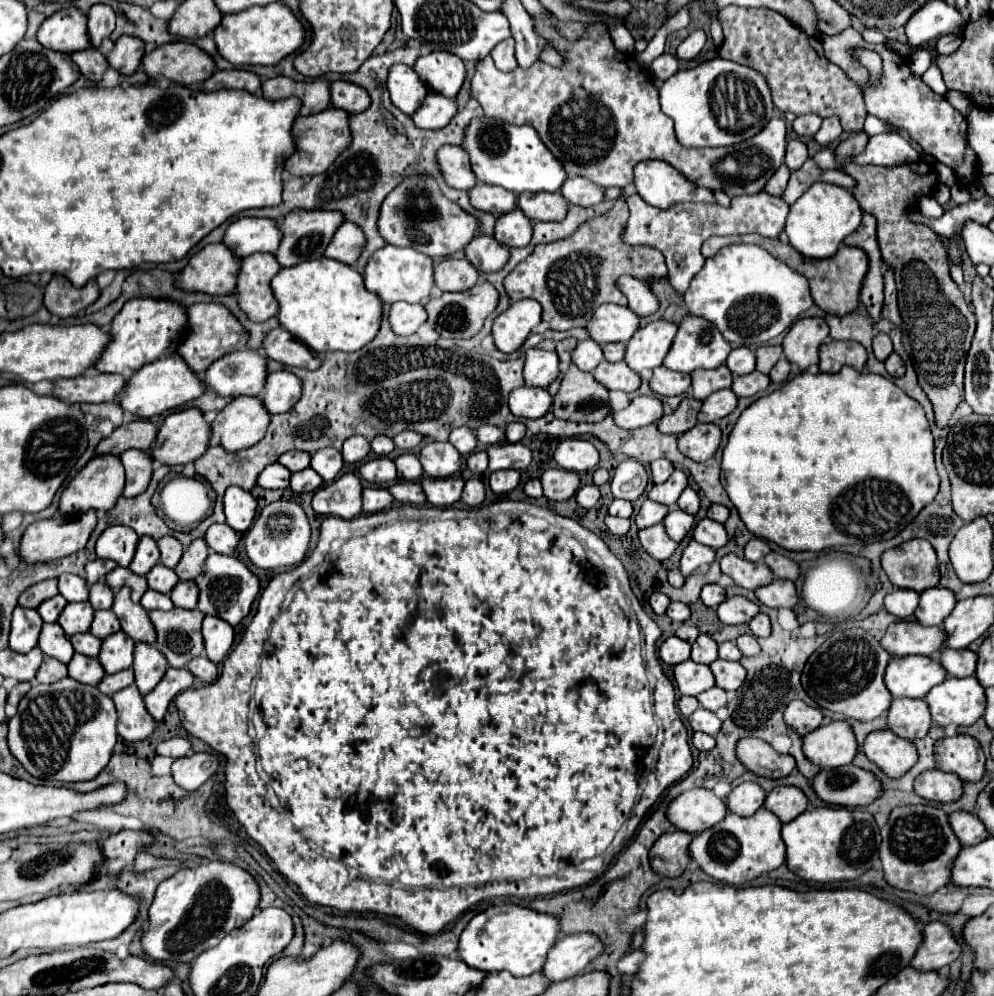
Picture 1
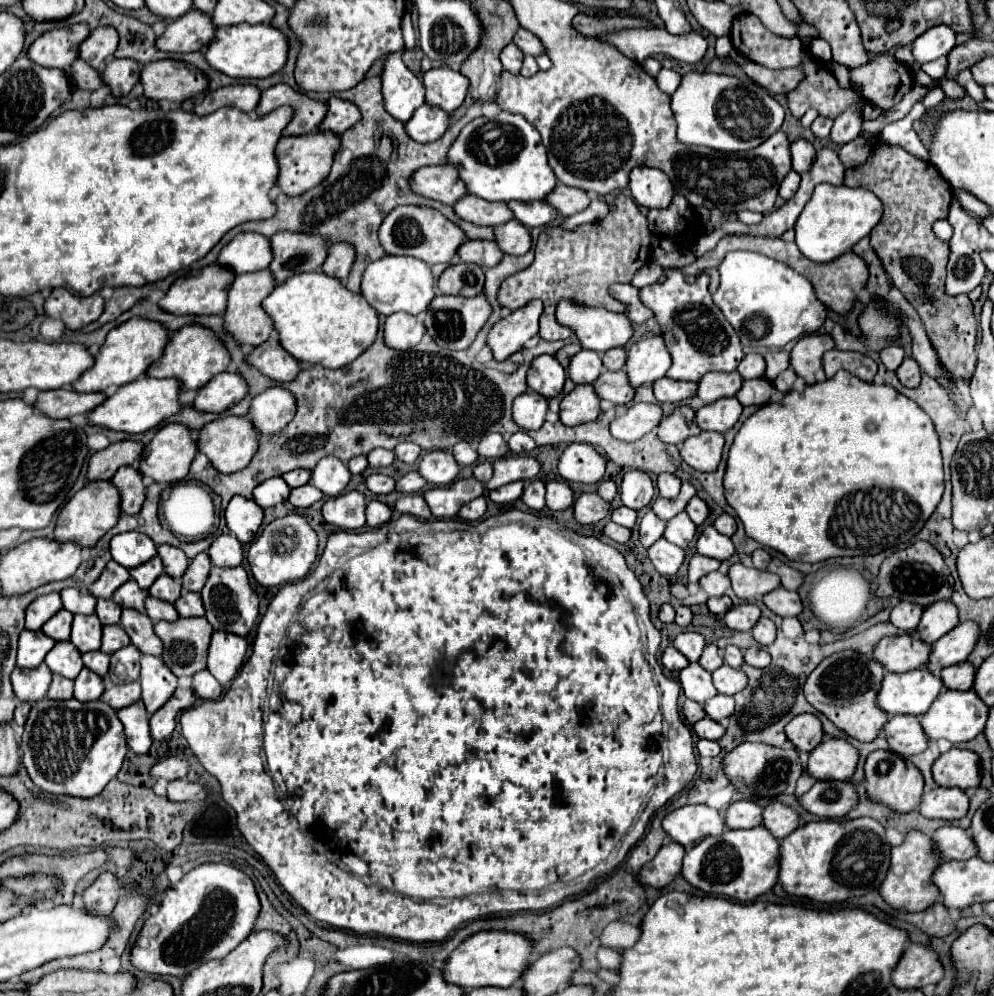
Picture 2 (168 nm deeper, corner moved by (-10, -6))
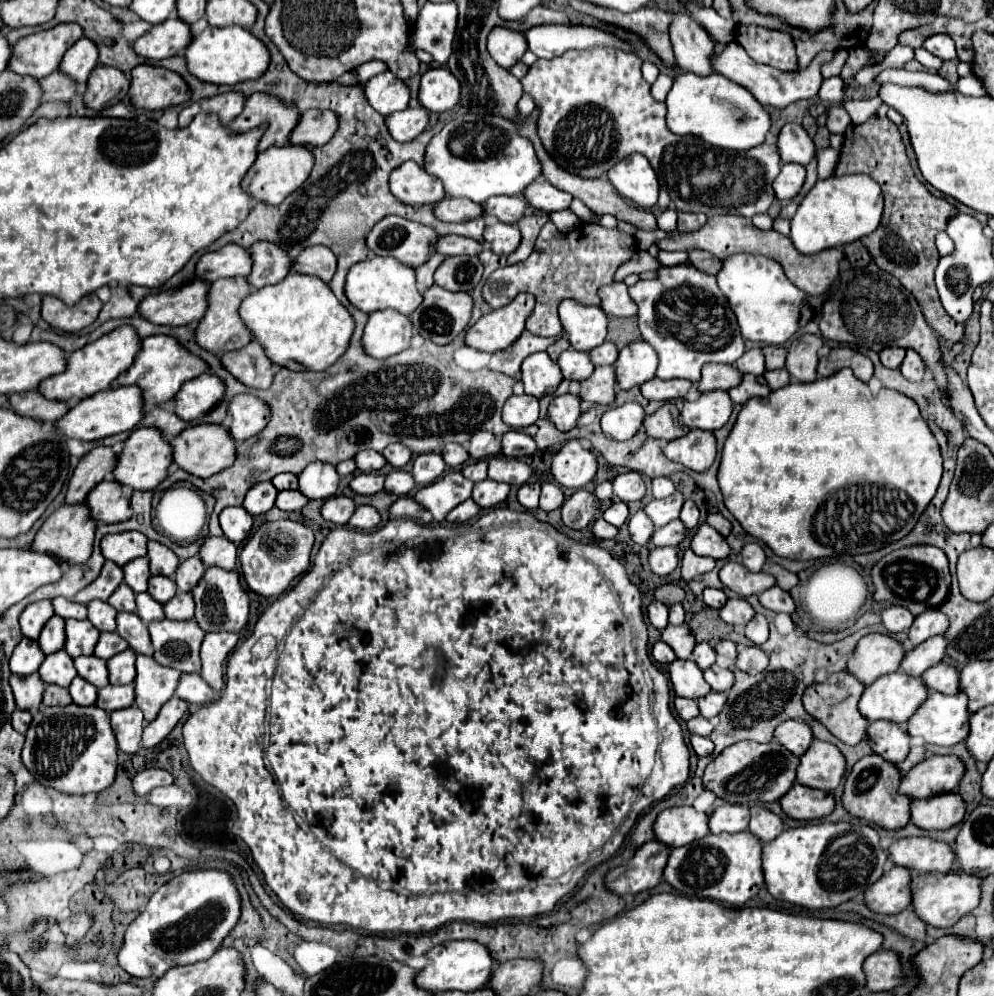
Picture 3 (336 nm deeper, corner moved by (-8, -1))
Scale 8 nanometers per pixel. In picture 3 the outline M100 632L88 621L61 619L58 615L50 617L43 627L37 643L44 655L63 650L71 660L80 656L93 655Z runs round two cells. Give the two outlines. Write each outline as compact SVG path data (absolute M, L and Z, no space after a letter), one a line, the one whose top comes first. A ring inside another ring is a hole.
M54 615L47 621L38 637L37 643L44 655L63 650L65 644L65 620Z
M67 619L65 620L65 644L63 651L71 660L80 656L93 655L100 632L88 621Z

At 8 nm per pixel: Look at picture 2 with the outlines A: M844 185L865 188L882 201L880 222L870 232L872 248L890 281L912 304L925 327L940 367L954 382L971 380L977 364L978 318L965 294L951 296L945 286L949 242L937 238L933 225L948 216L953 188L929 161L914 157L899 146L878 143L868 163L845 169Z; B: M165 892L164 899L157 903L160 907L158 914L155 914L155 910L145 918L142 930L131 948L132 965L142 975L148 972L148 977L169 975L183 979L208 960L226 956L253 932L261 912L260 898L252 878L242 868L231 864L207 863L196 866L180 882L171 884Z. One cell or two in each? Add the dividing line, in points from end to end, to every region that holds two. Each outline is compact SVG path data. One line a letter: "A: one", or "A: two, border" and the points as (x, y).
A: one
B: one

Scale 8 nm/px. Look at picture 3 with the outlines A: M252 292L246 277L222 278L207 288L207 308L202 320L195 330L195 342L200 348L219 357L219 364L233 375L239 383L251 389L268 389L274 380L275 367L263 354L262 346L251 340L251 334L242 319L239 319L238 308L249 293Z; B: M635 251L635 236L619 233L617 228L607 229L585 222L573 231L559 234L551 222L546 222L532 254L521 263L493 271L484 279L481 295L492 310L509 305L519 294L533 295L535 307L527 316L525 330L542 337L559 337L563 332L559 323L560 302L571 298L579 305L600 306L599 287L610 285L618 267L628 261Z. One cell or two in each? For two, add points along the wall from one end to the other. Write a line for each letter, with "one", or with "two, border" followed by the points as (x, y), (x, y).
A: two, border (251, 342), (235, 350), (229, 350), (219, 358)
B: one

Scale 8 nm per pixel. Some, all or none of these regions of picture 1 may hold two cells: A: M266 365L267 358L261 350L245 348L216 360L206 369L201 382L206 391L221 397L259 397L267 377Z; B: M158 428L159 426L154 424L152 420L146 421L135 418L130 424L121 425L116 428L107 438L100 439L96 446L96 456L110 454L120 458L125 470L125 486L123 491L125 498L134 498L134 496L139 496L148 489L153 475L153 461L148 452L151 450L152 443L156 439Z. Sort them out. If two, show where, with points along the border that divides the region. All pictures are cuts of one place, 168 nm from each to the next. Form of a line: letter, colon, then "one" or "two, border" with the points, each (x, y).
A: one
B: two, border (147, 452), (142, 449), (131, 448), (126, 449), (119, 457)

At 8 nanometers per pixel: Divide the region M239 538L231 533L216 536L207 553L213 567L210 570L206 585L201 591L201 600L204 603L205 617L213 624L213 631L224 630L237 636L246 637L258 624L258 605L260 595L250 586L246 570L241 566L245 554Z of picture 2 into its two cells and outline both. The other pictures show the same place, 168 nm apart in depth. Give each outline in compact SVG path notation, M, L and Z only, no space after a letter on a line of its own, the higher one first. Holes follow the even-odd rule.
M231 533L216 536L207 553L213 566L221 568L234 568L242 565L245 554L239 538Z
M240 565L234 568L213 566L208 575L206 585L201 591L201 600L204 603L205 617L213 624L213 631L224 630L237 636L246 637L258 624L258 605L260 595L250 586L246 570Z

